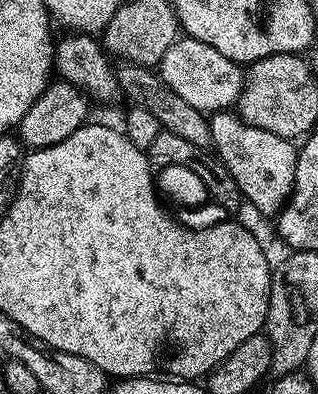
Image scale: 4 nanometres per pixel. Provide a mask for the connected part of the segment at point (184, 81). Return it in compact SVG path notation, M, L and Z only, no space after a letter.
M180 36L165 50L156 72L160 74L161 85L167 86L174 95L203 112L218 112L231 107L241 93L241 69L211 45L189 36Z

